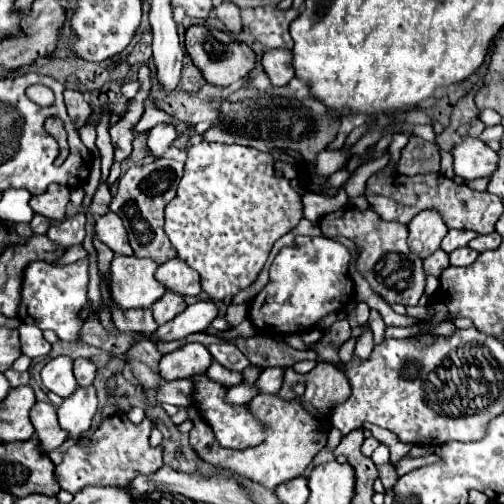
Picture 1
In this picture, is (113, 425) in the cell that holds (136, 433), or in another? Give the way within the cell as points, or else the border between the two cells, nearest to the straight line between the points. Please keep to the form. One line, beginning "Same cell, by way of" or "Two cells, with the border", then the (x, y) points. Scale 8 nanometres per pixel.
Same cell, by way of (123, 432)

